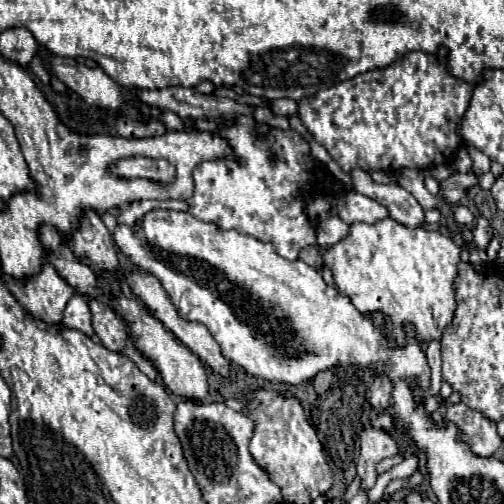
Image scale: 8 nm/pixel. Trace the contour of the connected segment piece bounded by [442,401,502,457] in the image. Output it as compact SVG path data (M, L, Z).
M454 403L446 407L442 415L444 421L450 421L460 429L458 441L470 445L472 453L478 457L492 457L502 445L502 437L496 433L496 423L484 417L480 411L468 407L466 403Z

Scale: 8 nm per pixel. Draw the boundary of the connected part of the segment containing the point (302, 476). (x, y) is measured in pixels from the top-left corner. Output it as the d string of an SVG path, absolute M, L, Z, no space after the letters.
M260 389L254 395L254 401L248 403L246 415L256 421L256 435L250 443L252 457L272 475L272 481L282 489L286 503L310 503L332 487L332 473L326 465L322 443L308 423L298 399Z

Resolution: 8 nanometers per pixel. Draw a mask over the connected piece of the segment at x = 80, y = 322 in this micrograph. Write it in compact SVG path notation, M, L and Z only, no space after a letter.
M74 295L74 297L68 301L66 309L64 309L64 319L62 319L62 323L64 323L66 327L78 329L78 331L82 331L82 333L86 333L86 335L90 337L90 335L94 333L90 319L92 319L92 313L90 313L90 307L88 307L88 301L86 301L84 297L80 297L80 295Z

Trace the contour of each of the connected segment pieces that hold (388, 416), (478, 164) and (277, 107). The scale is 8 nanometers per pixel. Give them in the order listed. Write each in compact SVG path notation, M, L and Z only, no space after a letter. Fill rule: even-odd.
M382 411L372 419L372 427L374 429L388 429L394 427L394 415L390 411Z
M464 143L464 145L466 145L466 151L468 151L468 155L470 155L472 163L474 163L474 171L476 173L490 171L490 159L480 149L476 149L474 145L470 145L470 143Z
M276 99L276 101L272 101L272 111L276 115L282 115L282 117L296 115L296 101L292 101L292 99Z

